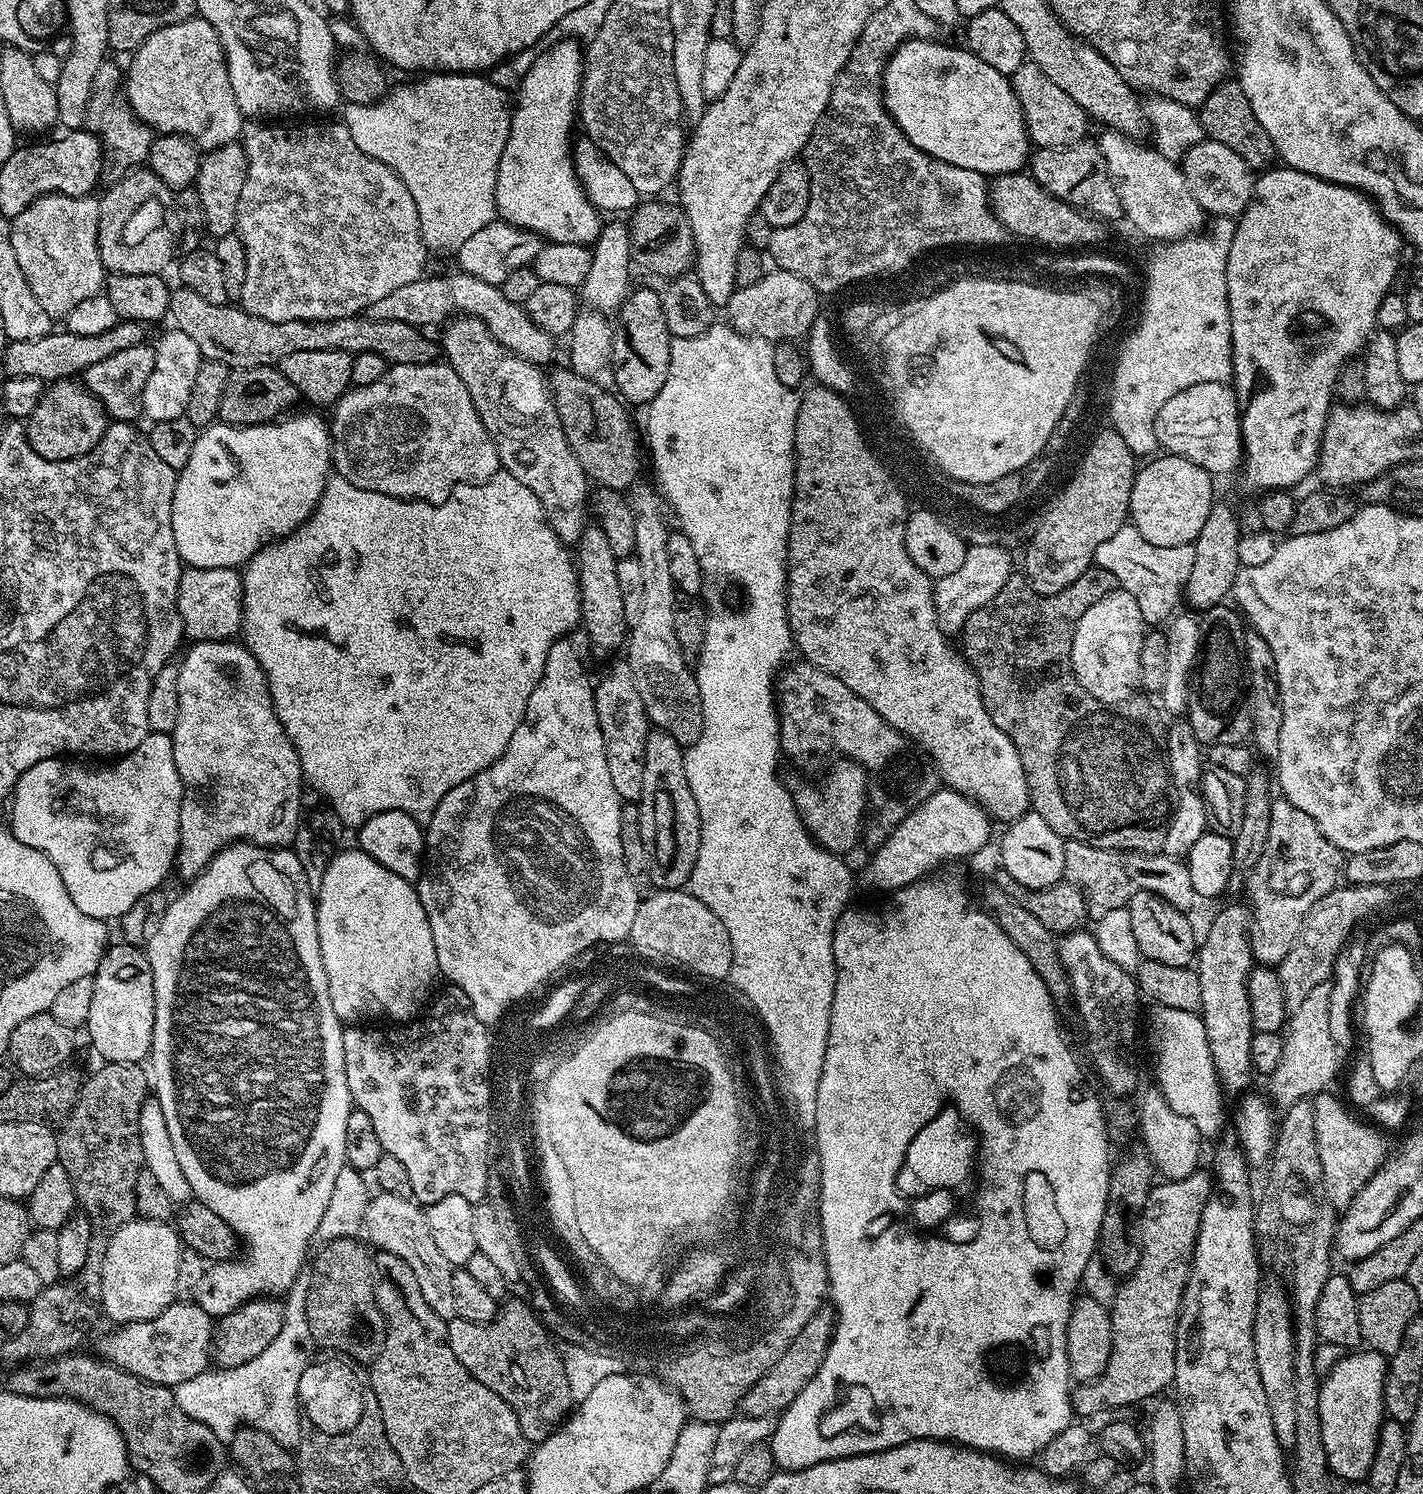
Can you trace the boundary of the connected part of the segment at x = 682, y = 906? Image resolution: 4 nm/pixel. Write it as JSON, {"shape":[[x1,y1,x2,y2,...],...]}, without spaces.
{"shape":[[662,889,645,895,634,914,630,935,641,947,660,952,672,961,682,962,689,972,699,976,722,978,728,975,732,965,732,947,726,926,722,926,718,914,714,914,706,902,688,890]]}

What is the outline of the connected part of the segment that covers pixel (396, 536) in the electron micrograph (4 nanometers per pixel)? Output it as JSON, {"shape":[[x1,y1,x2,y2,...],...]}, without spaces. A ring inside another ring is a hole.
{"shape":[[503,470,495,472,489,480,481,484,460,484,441,504,428,504,425,500,400,500,397,496,390,494,362,490,358,486,346,482,346,478,335,474,329,475,322,498,309,520,300,528,295,528,288,536,283,536,281,540,267,544,261,552,254,554,248,563,243,565,242,575,244,577,242,643,245,648,250,649,256,655,262,666,264,676,268,679,270,698,274,710,278,714,278,722,282,722,282,730,286,730,286,734,298,754,300,768,304,771,305,777,310,781,311,787,313,784,329,800,325,801,330,805,332,811,339,814,345,826,352,826,352,824,359,826,366,823,368,817,382,814,386,810,402,810,406,814,415,816,417,822,422,826,427,825,428,817,434,814,438,802,442,802,442,798,446,794,450,794,450,790,454,790,454,786,458,786,462,782,466,782,466,778,486,770,486,766,493,764,508,749,510,738,514,738,514,730,518,730,518,726,524,720,526,702,530,702,530,694,534,694,534,686,538,686,538,682,542,678,546,666,544,657,550,654,550,646,554,646,556,640,567,637,568,631,575,624,577,627,581,623,578,568,574,563,574,556,569,545,563,544,558,538,558,534,554,534,554,530,542,510,542,502,538,502,538,498,534,498,532,491,526,486,522,486,522,482,518,482,518,478,514,478,509,472]]}

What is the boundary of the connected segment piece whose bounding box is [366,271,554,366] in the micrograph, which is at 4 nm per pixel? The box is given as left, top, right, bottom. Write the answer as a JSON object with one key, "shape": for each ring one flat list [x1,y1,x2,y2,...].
{"shape":[[457,271,455,275,425,275,406,286,401,286,399,290,386,294,386,298,379,302,374,302,374,306,367,308,366,315,371,320,406,322,417,326,440,323,443,325,457,314,477,316,490,330,492,337,515,356,520,356,537,366,545,366,544,364,551,362,554,337,546,330,542,330,542,326,534,323,523,304,510,302,510,298,502,294,499,284,482,282,482,278,474,278,462,271]]}

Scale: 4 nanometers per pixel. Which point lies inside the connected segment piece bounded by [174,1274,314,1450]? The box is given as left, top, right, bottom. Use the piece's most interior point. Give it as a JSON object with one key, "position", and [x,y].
{"position":[263,1393]}

